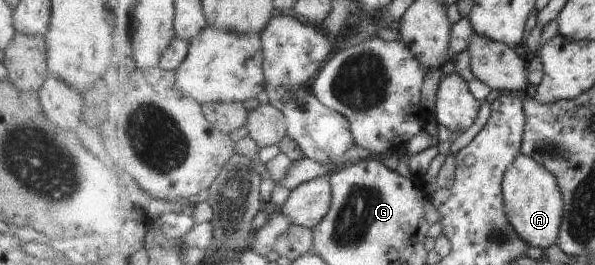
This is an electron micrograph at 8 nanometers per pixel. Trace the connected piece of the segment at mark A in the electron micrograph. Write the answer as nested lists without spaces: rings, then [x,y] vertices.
[[[522,153],[506,172],[504,185],[506,212],[522,238],[525,238],[530,246],[543,249],[554,244],[559,245],[566,208],[565,196],[557,176],[532,156]]]

